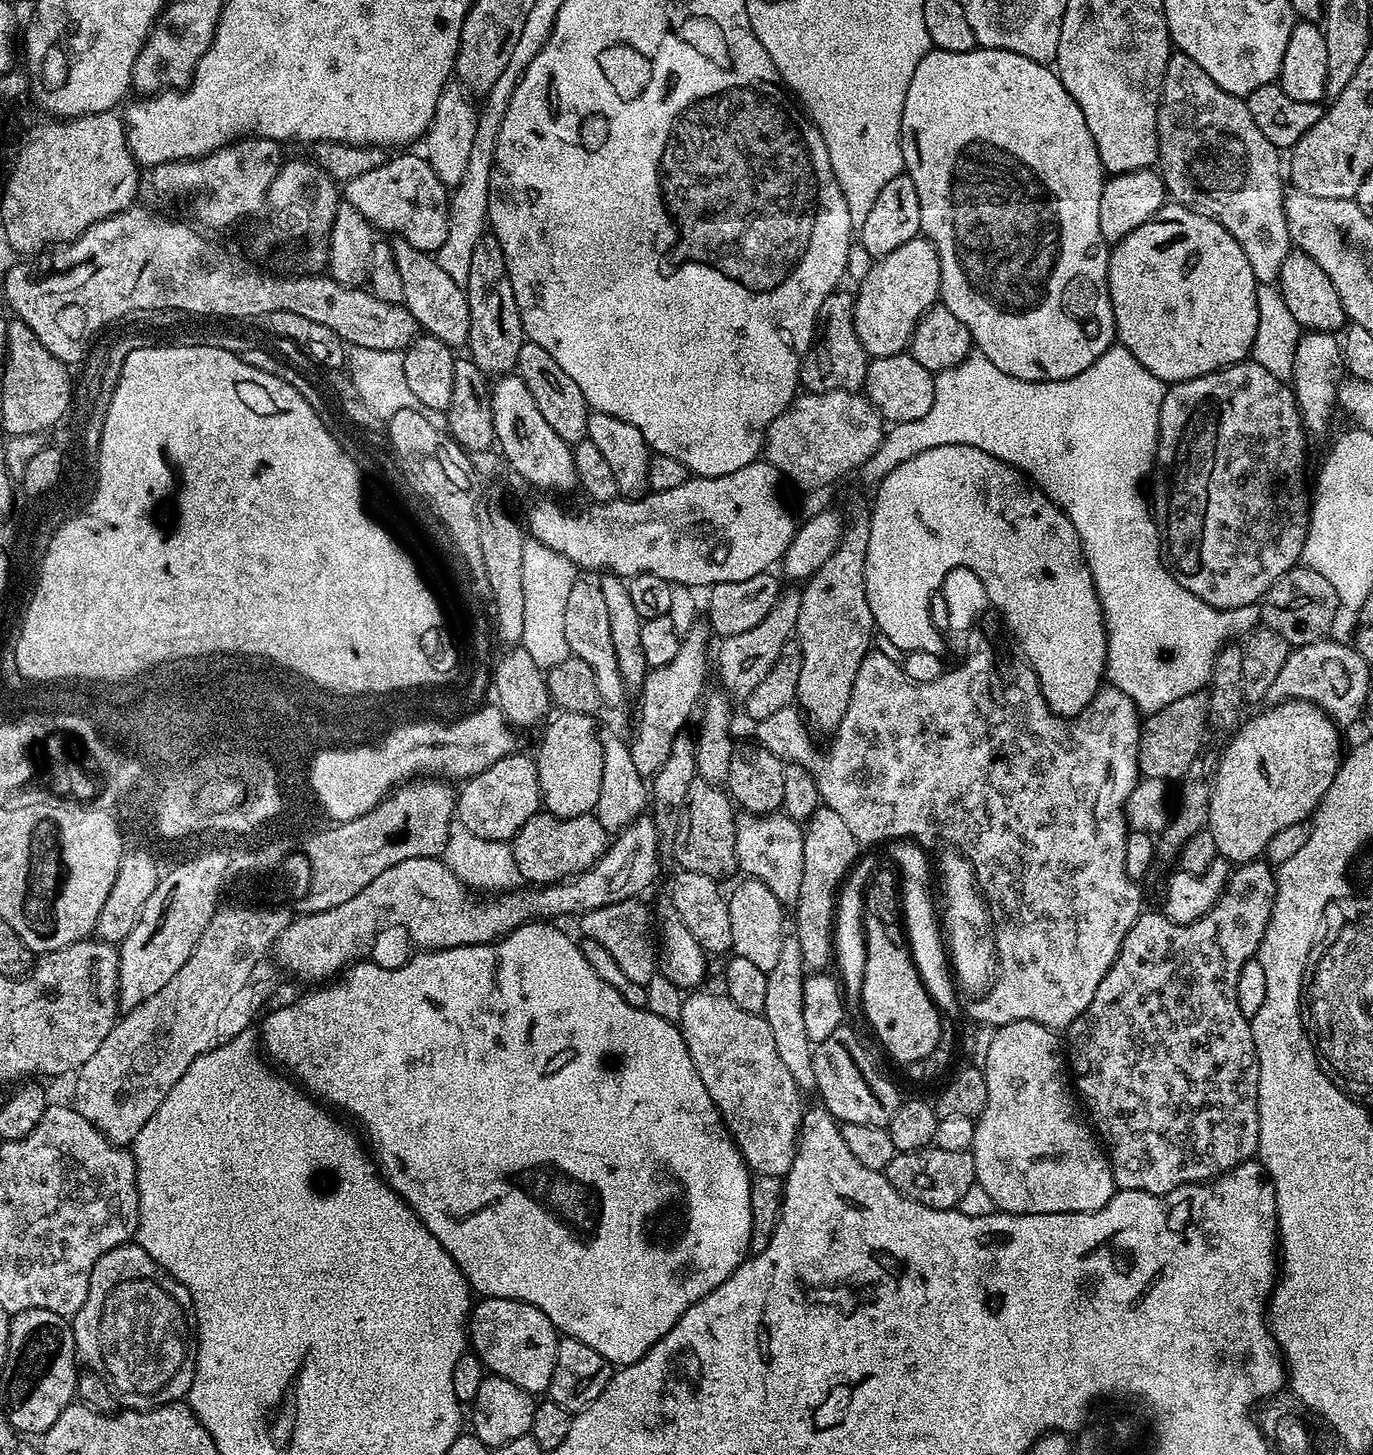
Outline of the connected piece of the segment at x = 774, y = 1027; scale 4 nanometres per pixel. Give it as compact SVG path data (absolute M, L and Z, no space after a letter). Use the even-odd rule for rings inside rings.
M795 935L783 937L781 954L774 968L768 973L766 982L766 1006L763 1010L766 1026L770 1026L770 1035L774 1038L774 1047L782 1057L786 1070L790 1070L790 1078L802 1090L812 1090L816 1087L814 1078L814 1042L810 1034L806 1034L806 1014L804 1013L804 982L806 967L802 949L798 946Z

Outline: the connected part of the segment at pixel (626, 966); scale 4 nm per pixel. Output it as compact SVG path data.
M633 898L590 910L579 917L581 933L594 938L622 966L626 978L639 984L648 984L658 974L658 944L654 939L654 916L648 913L643 899Z

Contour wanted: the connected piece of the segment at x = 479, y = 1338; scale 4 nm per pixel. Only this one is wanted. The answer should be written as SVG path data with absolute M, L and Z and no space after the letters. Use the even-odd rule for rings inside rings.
M485 1296L470 1309L466 1325L466 1340L471 1351L484 1363L493 1376L501 1376L514 1386L533 1394L547 1393L550 1374L554 1374L554 1358L561 1337L556 1327L534 1306L510 1298Z

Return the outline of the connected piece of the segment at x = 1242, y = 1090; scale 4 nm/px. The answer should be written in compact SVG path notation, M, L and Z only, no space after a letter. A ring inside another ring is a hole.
M1253 862L1239 865L1229 875L1228 882L1224 885L1224 893L1216 900L1216 904L1205 916L1194 922L1176 924L1166 919L1163 911L1141 911L1134 926L1130 926L1118 950L1118 958L1110 966L1106 978L1098 982L1094 1002L1090 1002L1090 1006L1086 1006L1083 1014L1066 1030L1066 1064L1070 1069L1070 1076L1079 1099L1083 1101L1086 1108L1088 1103L1088 1108L1092 1111L1090 1120L1106 1149L1117 1189L1138 1190L1146 1194L1164 1196L1183 1184L1211 1182L1224 1172L1229 1172L1234 1166L1251 1160L1257 1155L1260 1146L1260 1115L1258 1114L1260 1059L1256 1056L1252 1025L1242 1014L1242 1010L1238 1010L1238 974L1242 972L1242 966L1246 966L1246 962L1253 959L1256 951L1260 949L1260 943L1266 934L1266 926L1270 922L1275 897L1275 871L1267 863Z

